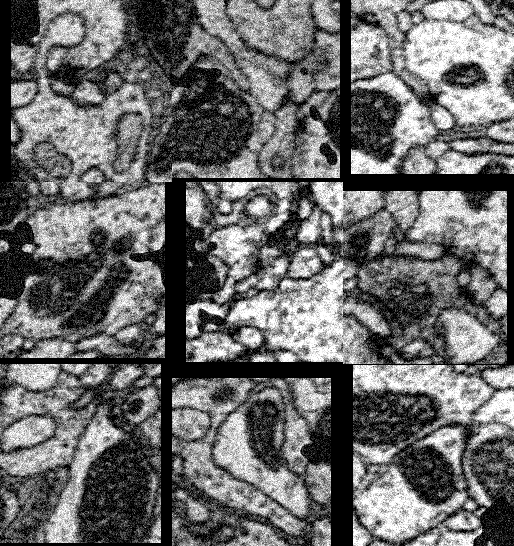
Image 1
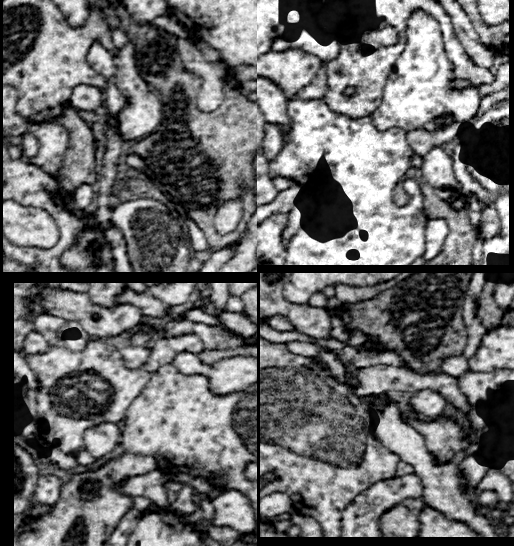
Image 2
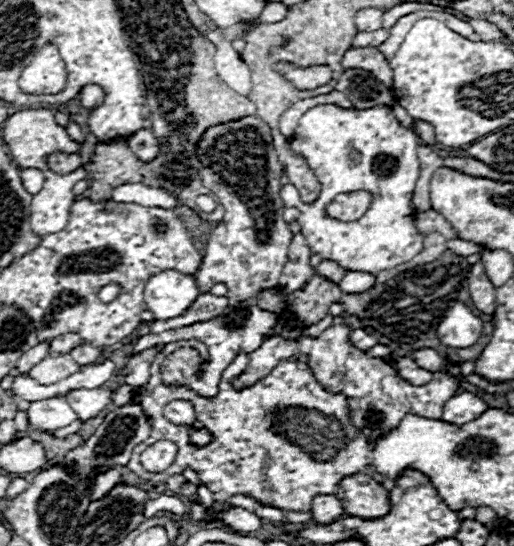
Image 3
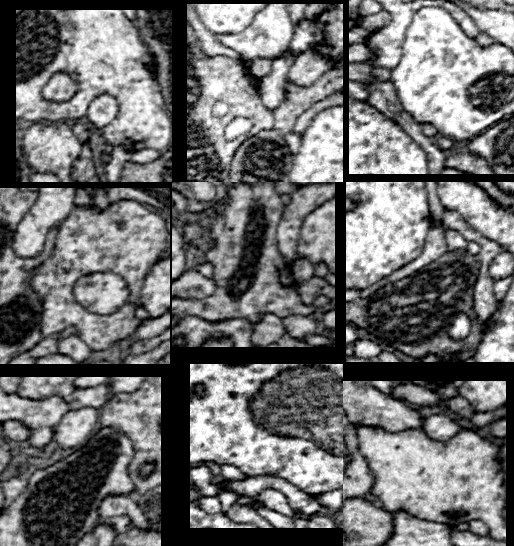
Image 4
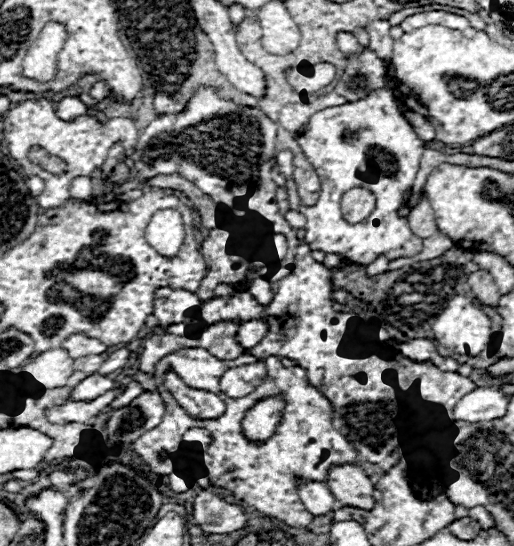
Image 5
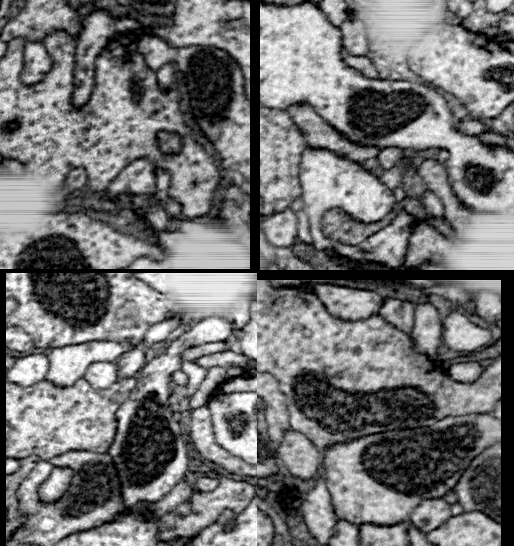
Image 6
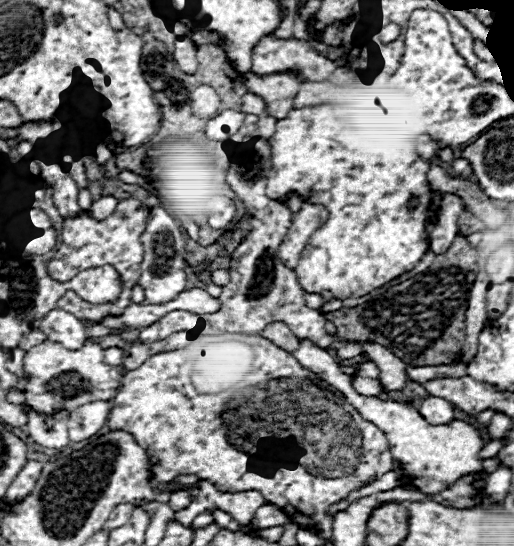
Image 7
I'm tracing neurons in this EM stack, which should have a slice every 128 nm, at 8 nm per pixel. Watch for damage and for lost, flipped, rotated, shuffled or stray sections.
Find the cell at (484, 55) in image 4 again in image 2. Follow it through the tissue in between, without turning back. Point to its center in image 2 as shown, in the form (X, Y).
(418, 91)

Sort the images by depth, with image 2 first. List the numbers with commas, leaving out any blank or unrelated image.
2, 7, 4, 3, 5, 1, 6

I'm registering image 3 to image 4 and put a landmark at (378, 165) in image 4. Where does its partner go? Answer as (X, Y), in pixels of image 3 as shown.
(372, 173)

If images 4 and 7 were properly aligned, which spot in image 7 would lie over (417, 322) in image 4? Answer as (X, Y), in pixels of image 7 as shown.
(414, 324)

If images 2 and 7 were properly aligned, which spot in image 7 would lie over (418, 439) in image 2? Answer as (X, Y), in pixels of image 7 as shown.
(415, 449)

